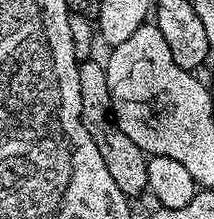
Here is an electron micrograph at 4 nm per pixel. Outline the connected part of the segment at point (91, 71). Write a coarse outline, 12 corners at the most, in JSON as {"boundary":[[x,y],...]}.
{"boundary":[[80,64],[83,129],[115,185],[145,195],[148,158],[117,127],[107,73]]}

